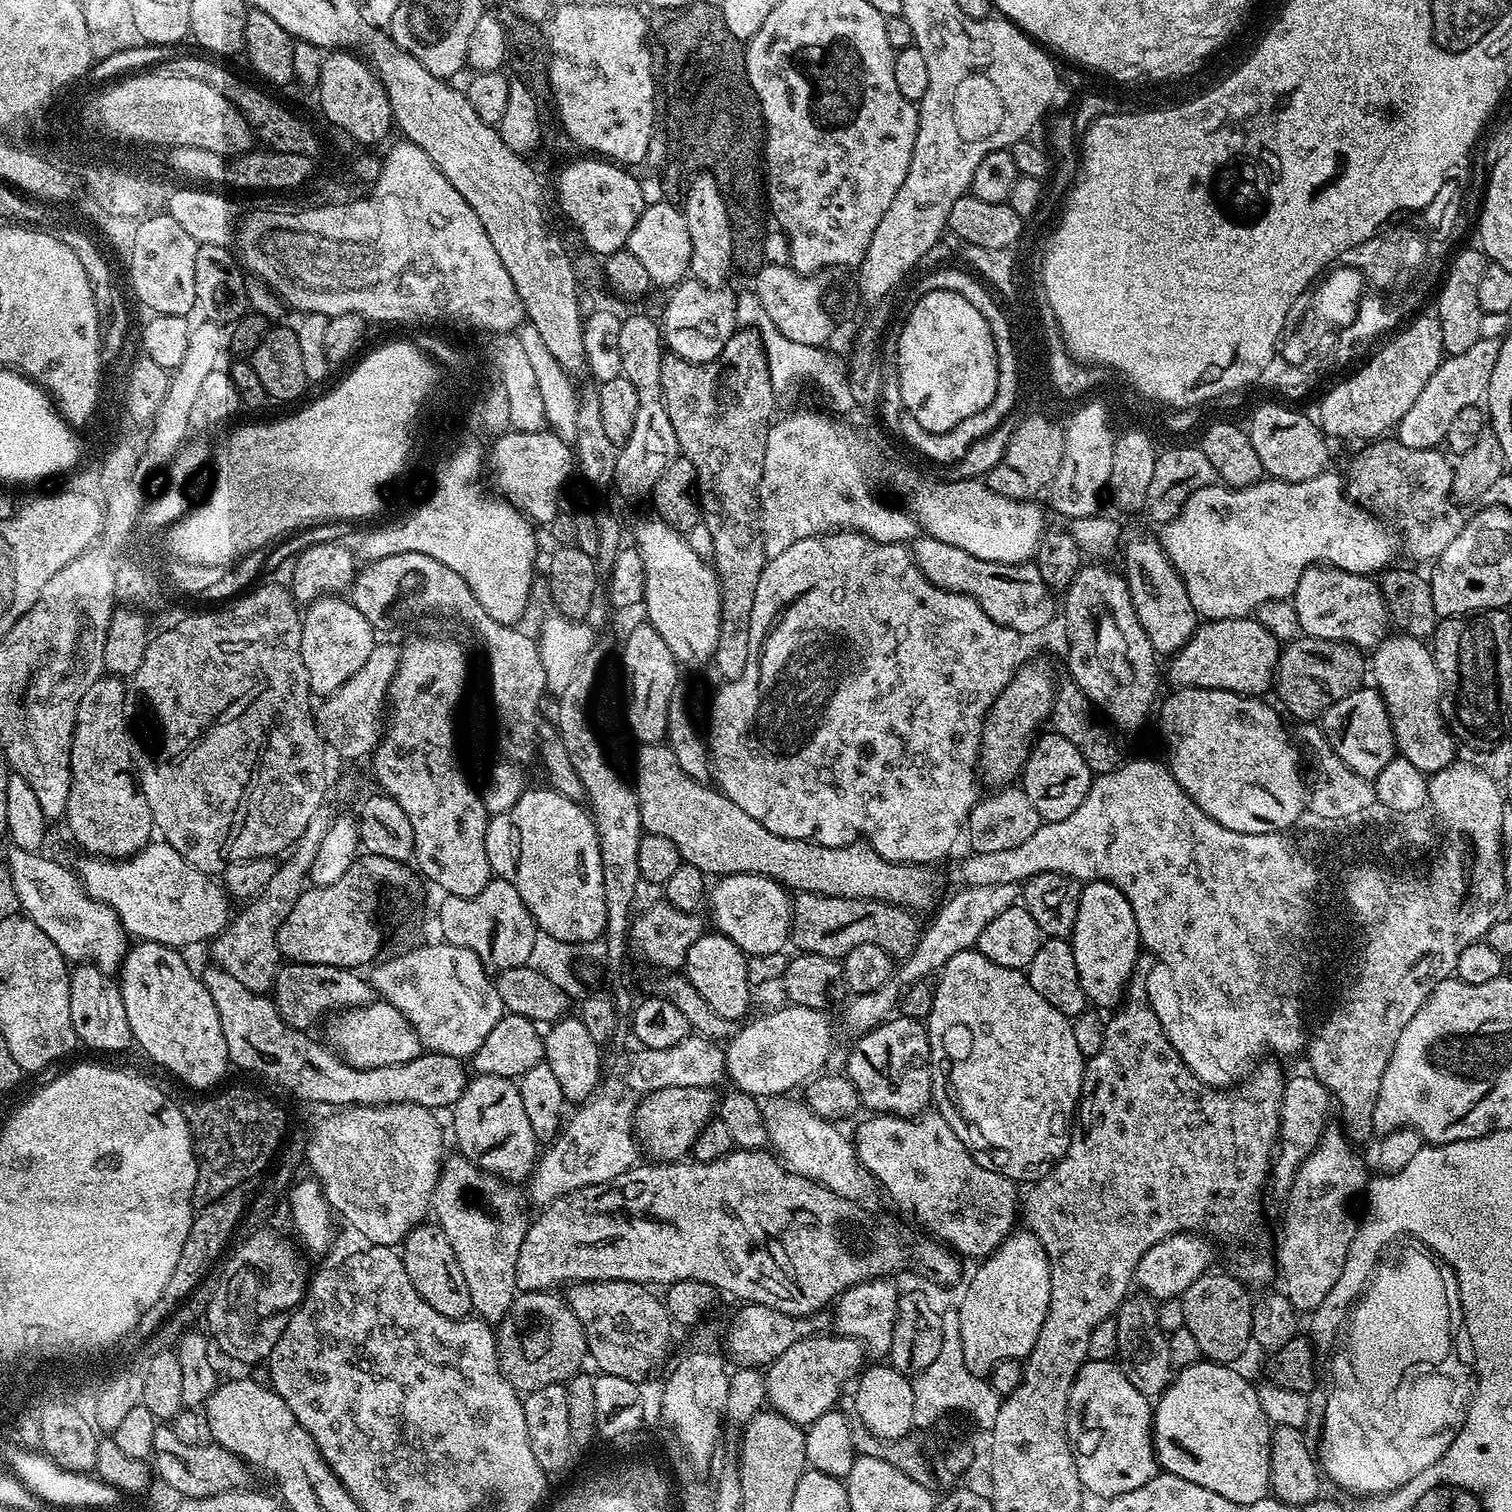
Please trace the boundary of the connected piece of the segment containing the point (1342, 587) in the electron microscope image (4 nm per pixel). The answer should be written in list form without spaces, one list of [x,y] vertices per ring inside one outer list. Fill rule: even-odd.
[[[1313,566],[1298,578],[1298,586],[1290,599],[1298,610],[1300,630],[1305,636],[1343,640],[1361,650],[1374,650],[1389,635],[1387,602],[1371,575],[1359,576],[1341,568]]]

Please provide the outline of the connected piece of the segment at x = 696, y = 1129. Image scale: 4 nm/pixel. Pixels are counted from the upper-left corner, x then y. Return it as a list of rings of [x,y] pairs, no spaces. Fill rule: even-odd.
[[[670,1086],[647,1093],[634,1108],[632,1127],[639,1147],[649,1152],[656,1162],[676,1162],[689,1155],[696,1136],[713,1119],[718,1100],[707,1088]]]

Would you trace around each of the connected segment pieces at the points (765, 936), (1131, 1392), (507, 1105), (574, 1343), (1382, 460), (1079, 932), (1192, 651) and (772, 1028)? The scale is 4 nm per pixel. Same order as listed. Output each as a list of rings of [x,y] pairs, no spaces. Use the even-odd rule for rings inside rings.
[[[749,872],[722,876],[711,885],[706,908],[712,911],[711,927],[730,938],[747,957],[784,952],[792,934],[792,901],[783,884]]]
[[[1087,1359],[1081,1364],[1068,1399],[1068,1439],[1072,1441],[1078,1478],[1085,1493],[1092,1493],[1099,1498],[1121,1496],[1130,1490],[1136,1490],[1138,1486],[1146,1486],[1146,1482],[1158,1475],[1152,1430],[1153,1415],[1153,1401],[1134,1388],[1119,1363],[1112,1360]]]
[[[476,1074],[471,1077],[458,1102],[450,1109],[452,1115],[452,1132],[456,1135],[459,1155],[473,1160],[479,1168],[493,1172],[495,1176],[511,1178],[520,1182],[533,1171],[538,1159],[538,1141],[534,1130],[530,1130],[530,1118],[526,1118],[526,1110],[522,1107],[522,1096],[519,1083],[510,1077],[498,1077],[494,1074]]]
[[[541,1290],[539,1292],[520,1292],[512,1301],[510,1310],[495,1325],[496,1357],[500,1363],[500,1373],[511,1382],[517,1392],[527,1394],[538,1390],[547,1384],[559,1384],[567,1381],[581,1371],[582,1363],[590,1348],[589,1337],[585,1335],[584,1327],[575,1316],[563,1295],[555,1296],[555,1291]]]
[[[1377,438],[1363,447],[1346,471],[1349,496],[1361,508],[1391,525],[1403,537],[1403,547],[1408,547],[1414,559],[1435,561],[1462,534],[1466,519],[1452,496],[1451,467],[1440,468],[1441,453],[1437,449],[1414,450],[1395,438]]]
[[[1090,880],[1081,887],[1078,918],[1070,943],[1085,997],[1100,1008],[1115,1009],[1123,1001],[1128,981],[1132,979],[1142,953],[1134,910],[1118,886],[1105,880]]]
[[[1231,616],[1228,620],[1214,620],[1211,622],[1204,622],[1199,625],[1191,638],[1186,642],[1186,646],[1182,646],[1180,651],[1175,653],[1171,657],[1170,663],[1172,665],[1167,665],[1166,676],[1173,680],[1173,685],[1176,688],[1221,688],[1227,692],[1236,692],[1239,696],[1254,696],[1259,697],[1260,692],[1264,692],[1267,688],[1271,689],[1273,687],[1276,678],[1276,665],[1280,662],[1280,653],[1282,651],[1281,641],[1274,638],[1274,634],[1270,634],[1270,630],[1266,630],[1266,626],[1259,624],[1255,618],[1249,618],[1247,616]]]
[[[783,1007],[757,1020],[749,1019],[745,1028],[737,1027],[733,1031],[726,1044],[727,1079],[732,1079],[739,1091],[755,1098],[791,1093],[795,1084],[803,1085],[823,1069],[820,1067],[827,1062],[832,1050],[832,1024],[827,1011]]]

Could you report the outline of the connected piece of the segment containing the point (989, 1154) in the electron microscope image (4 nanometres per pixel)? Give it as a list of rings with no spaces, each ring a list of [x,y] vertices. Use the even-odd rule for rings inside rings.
[[[967,948],[958,954],[954,954],[944,964],[938,973],[938,981],[934,984],[932,993],[932,1005],[926,1019],[928,1030],[928,1050],[930,1053],[930,1067],[932,1069],[932,1082],[937,1089],[944,1091],[944,1096],[952,1100],[952,1104],[939,1105],[938,1111],[946,1118],[946,1122],[958,1134],[963,1144],[968,1145],[968,1153],[982,1166],[991,1172],[1002,1174],[1013,1182],[1028,1180],[1035,1182],[1047,1176],[1056,1163],[1068,1153],[1068,1147],[1072,1141],[1072,1129],[1074,1117],[1078,1112],[1080,1102],[1080,1088],[1084,1085],[1084,1069],[1086,1067],[1085,1053],[1080,1053],[1080,1040],[1072,1029],[1073,1021],[1064,1016],[1034,986],[1030,986],[1027,975],[1021,969],[998,966],[998,962],[992,962],[975,948]]]

